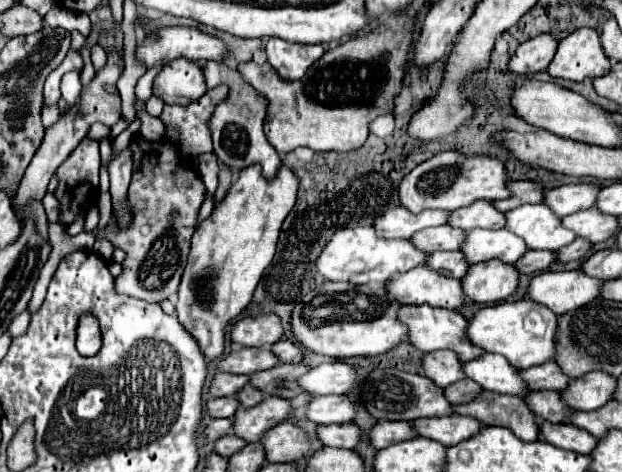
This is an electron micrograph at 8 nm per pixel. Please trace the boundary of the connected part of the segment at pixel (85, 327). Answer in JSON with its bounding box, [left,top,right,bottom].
[77,315,101,355]

